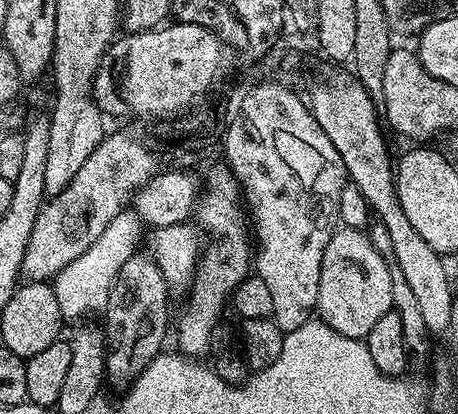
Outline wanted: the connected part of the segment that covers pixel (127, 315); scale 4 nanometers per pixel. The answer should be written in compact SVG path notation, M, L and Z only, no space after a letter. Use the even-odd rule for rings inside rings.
M136 253L121 265L119 275L107 296L105 312L107 311L107 373L106 382L118 393L126 393L141 377L141 373L164 350L163 342L167 339L167 295L169 288L159 266L151 260L150 254Z

